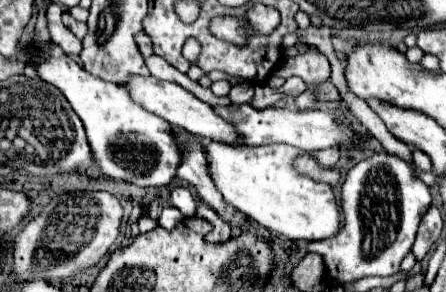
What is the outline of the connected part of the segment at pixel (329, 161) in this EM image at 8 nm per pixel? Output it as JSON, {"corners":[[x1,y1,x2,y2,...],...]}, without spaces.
{"corners":[[320,150,320,152,312,152,312,156,318,162,326,162,326,166,336,166,340,158,340,150]]}

